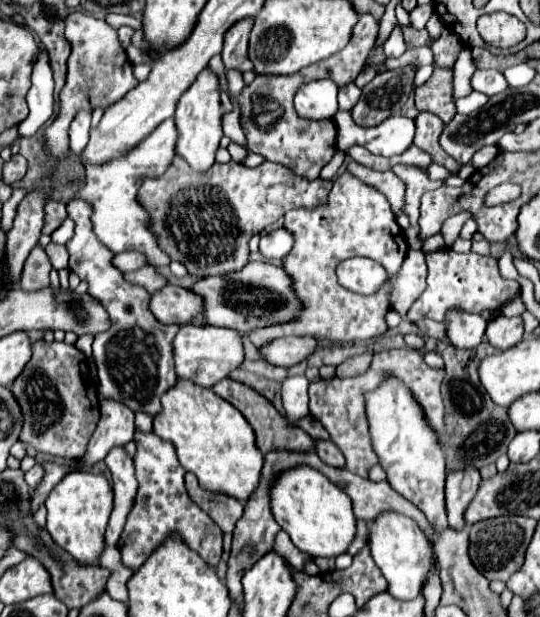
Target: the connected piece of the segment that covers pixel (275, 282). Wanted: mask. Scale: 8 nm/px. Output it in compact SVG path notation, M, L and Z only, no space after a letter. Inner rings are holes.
M252 261L234 273L198 279L190 287L190 291L194 291L196 295L204 299L202 313L206 317L206 323L214 327L228 327L228 329L248 333L250 329L256 329L262 325L290 321L290 317L298 313L298 299L294 297L294 291L290 289L286 273L282 273L282 267L276 267L264 261Z

